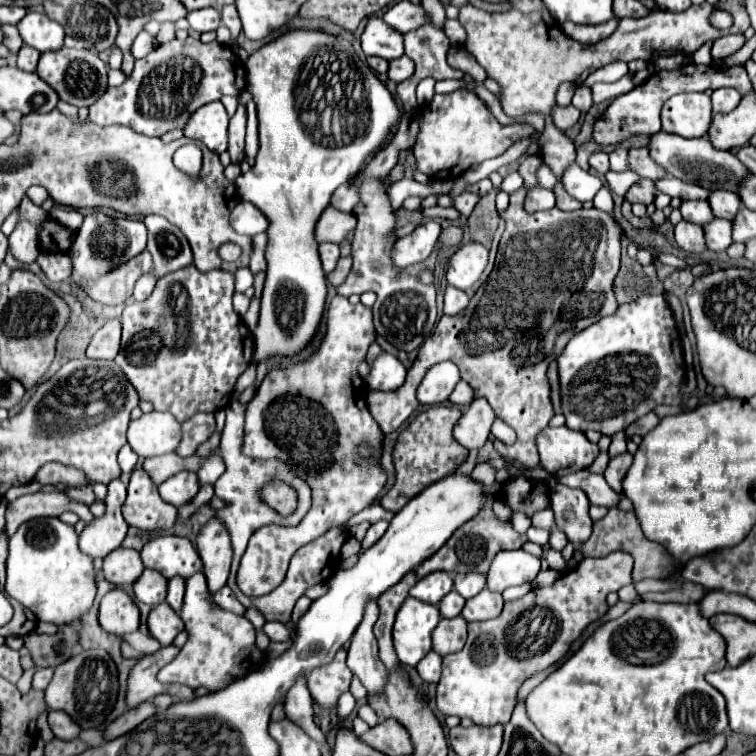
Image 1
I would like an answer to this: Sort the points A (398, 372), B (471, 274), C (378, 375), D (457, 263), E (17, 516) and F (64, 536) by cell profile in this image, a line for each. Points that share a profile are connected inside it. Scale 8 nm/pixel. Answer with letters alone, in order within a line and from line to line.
A C
B D
E
F

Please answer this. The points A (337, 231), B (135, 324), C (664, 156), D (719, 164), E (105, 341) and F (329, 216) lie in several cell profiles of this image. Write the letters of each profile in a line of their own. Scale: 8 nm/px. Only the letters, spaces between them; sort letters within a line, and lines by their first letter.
A F
B
C D
E

